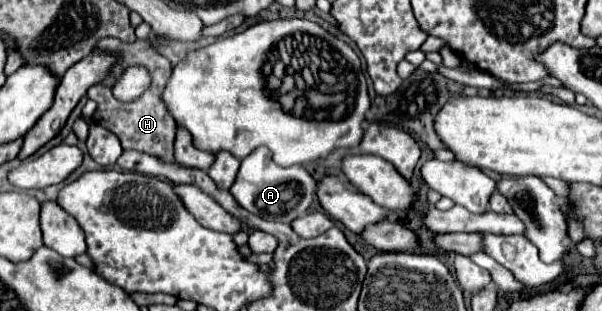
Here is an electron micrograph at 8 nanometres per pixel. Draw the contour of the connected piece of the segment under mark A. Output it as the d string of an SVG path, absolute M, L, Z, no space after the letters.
M260 146L242 160L238 178L234 180L234 186L230 188L230 192L244 210L266 220L290 224L292 220L308 212L310 204L316 198L316 184L318 182L302 166L288 166L288 168L278 166L272 160L270 150L266 146Z

